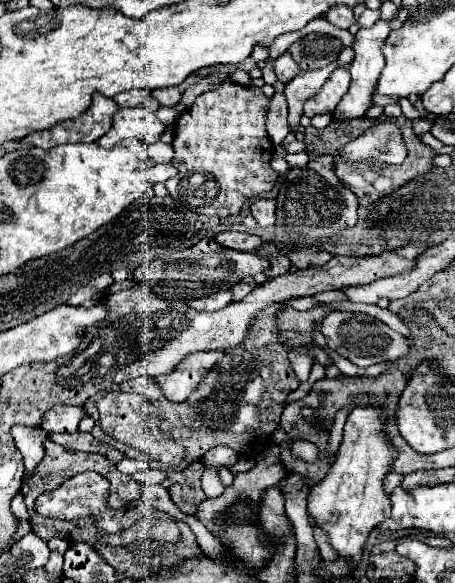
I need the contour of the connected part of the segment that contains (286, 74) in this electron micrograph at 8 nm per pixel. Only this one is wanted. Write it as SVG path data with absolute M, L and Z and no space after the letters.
M288 51L274 61L274 71L276 71L278 81L282 81L282 83L288 83L288 81L292 81L298 73L302 73L300 65L294 61L294 57L292 57Z

